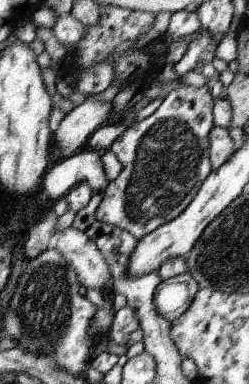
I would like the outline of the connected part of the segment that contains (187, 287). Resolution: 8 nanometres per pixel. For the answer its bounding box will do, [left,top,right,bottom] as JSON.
[154,272,198,324]

